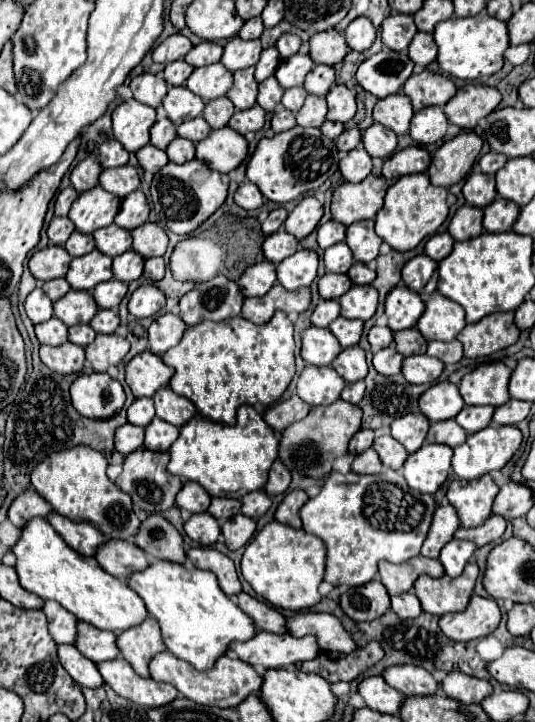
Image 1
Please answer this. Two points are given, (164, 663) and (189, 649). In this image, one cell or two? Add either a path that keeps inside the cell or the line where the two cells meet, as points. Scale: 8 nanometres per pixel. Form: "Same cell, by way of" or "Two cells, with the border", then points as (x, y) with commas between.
Two cells, with the border (167, 651), (172, 652), (177, 658), (188, 662), (200, 671), (214, 669), (215, 662), (218, 662), (220, 657), (229, 654)

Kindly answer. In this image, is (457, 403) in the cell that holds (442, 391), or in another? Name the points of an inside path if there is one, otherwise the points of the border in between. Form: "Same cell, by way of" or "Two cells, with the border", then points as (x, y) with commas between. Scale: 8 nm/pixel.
Same cell, by way of (451, 395)

